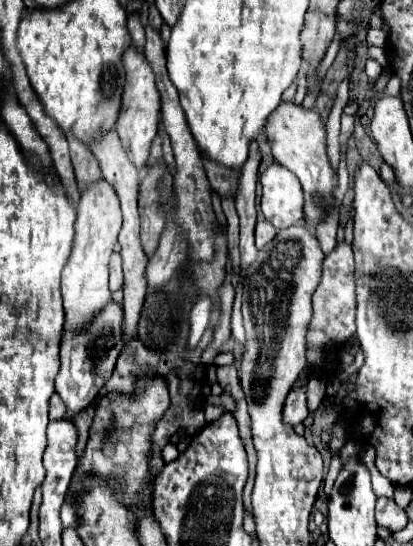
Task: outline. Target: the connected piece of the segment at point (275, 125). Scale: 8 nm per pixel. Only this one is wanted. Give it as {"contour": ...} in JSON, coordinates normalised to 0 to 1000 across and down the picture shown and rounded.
{"contour":[[[680,185],[676,196],[651,211],[642,225],[642,247],[656,262],[656,280],[676,302],[700,310],[734,339],[738,350],[738,416],[763,427],[768,408],[787,397],[792,383],[806,375],[806,342],[816,339],[816,321],[797,302],[787,280],[787,222],[772,207],[734,200],[705,185]]]}

